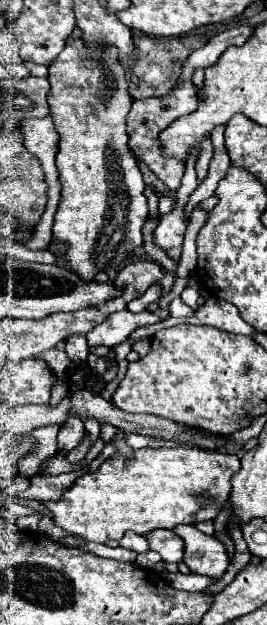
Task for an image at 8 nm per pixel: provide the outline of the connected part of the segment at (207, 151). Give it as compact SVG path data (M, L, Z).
M204 139L202 141L202 151L200 151L200 157L198 157L198 163L196 163L196 173L198 173L198 179L202 181L208 173L208 165L210 165L210 159L214 155L214 147L212 147L212 141L210 139Z

